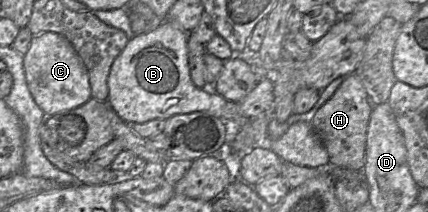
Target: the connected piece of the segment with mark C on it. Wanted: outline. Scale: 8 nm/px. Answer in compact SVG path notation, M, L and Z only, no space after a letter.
M45 32L33 36L28 51L23 55L23 65L28 89L36 104L46 116L79 107L92 97L86 67L71 43L60 34Z

